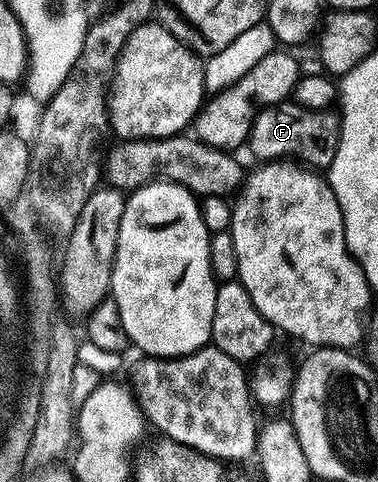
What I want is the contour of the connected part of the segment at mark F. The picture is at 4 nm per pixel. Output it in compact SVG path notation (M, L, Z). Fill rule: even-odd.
M281 103L269 105L256 114L246 145L252 148L254 156L260 157L256 159L261 162L295 159L313 170L324 171L330 163L334 163L339 131L339 112L331 108L306 109L295 103Z

